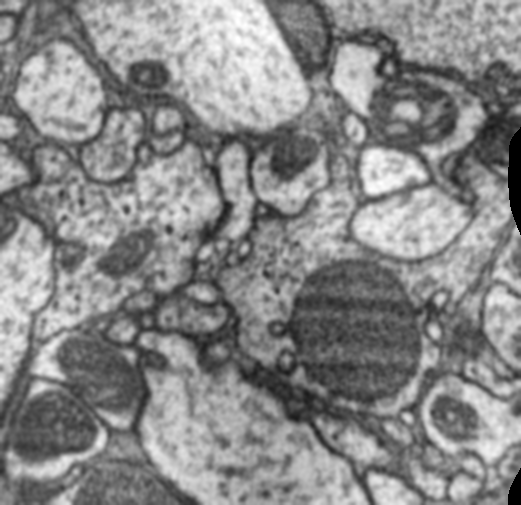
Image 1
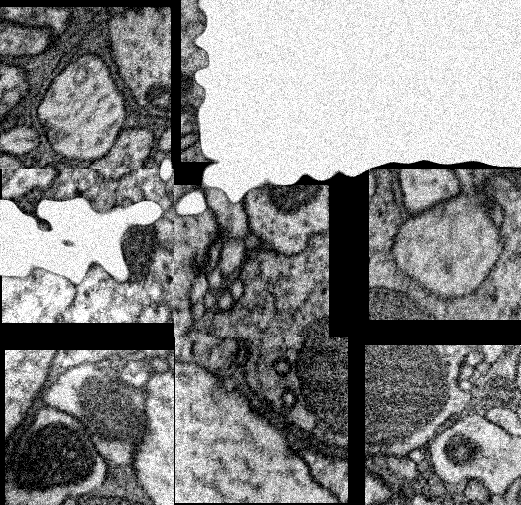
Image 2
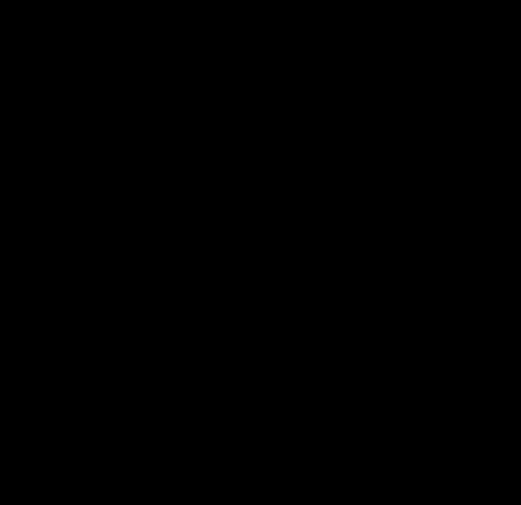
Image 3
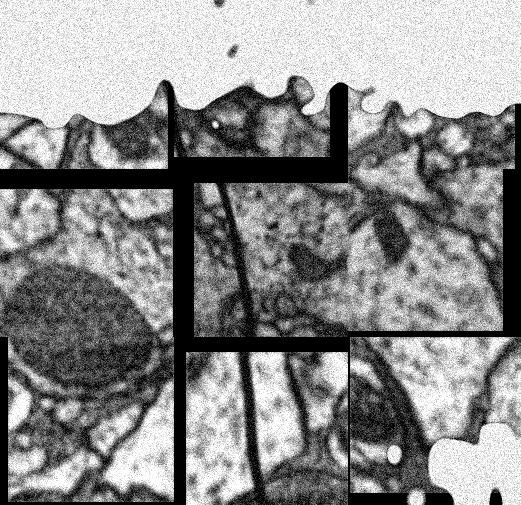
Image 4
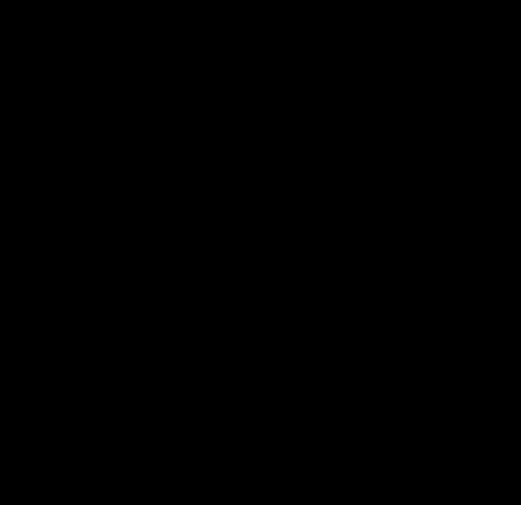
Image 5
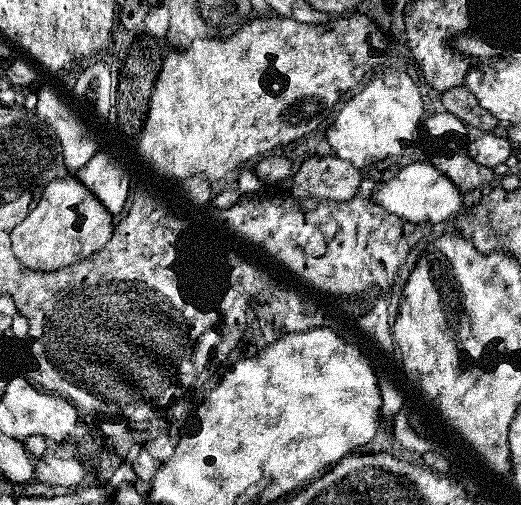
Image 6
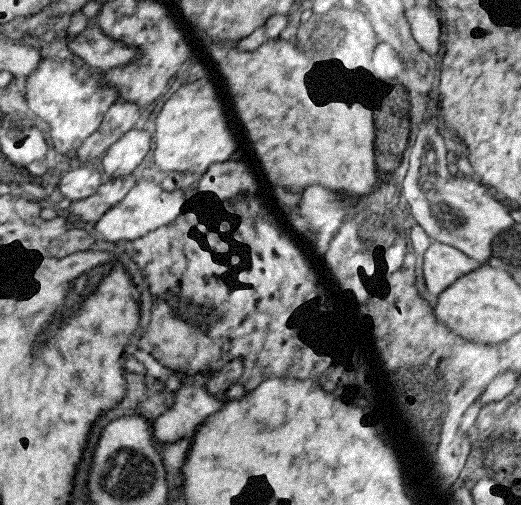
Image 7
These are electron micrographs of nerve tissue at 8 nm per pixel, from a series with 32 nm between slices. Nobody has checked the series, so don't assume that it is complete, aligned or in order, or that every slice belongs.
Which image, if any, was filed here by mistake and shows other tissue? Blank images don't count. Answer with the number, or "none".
none

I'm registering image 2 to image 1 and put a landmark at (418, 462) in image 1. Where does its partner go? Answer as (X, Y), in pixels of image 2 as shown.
(421, 495)

